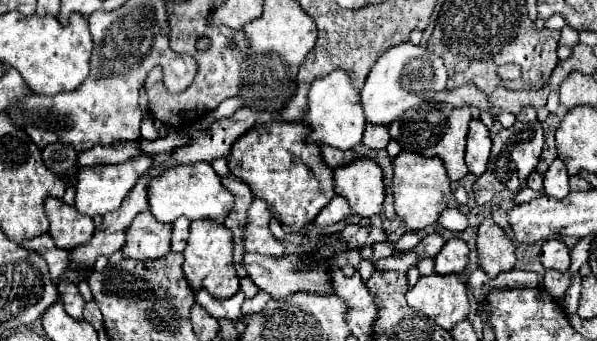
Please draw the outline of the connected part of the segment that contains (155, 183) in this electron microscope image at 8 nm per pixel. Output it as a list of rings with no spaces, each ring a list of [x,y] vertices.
[[[206,161],[192,165],[176,165],[148,181],[148,205],[152,215],[160,223],[174,223],[178,217],[186,217],[190,221],[212,219],[216,223],[224,223],[226,215],[232,209],[232,203],[234,203],[232,193],[224,189],[220,177]]]

